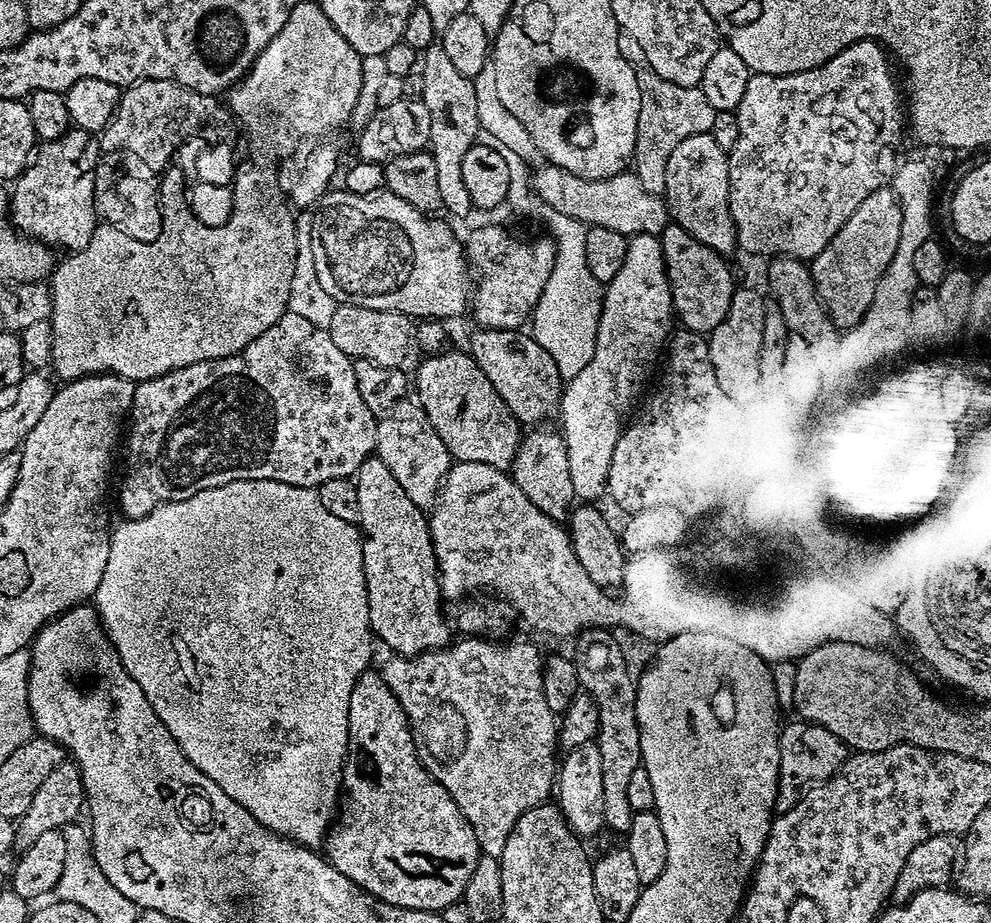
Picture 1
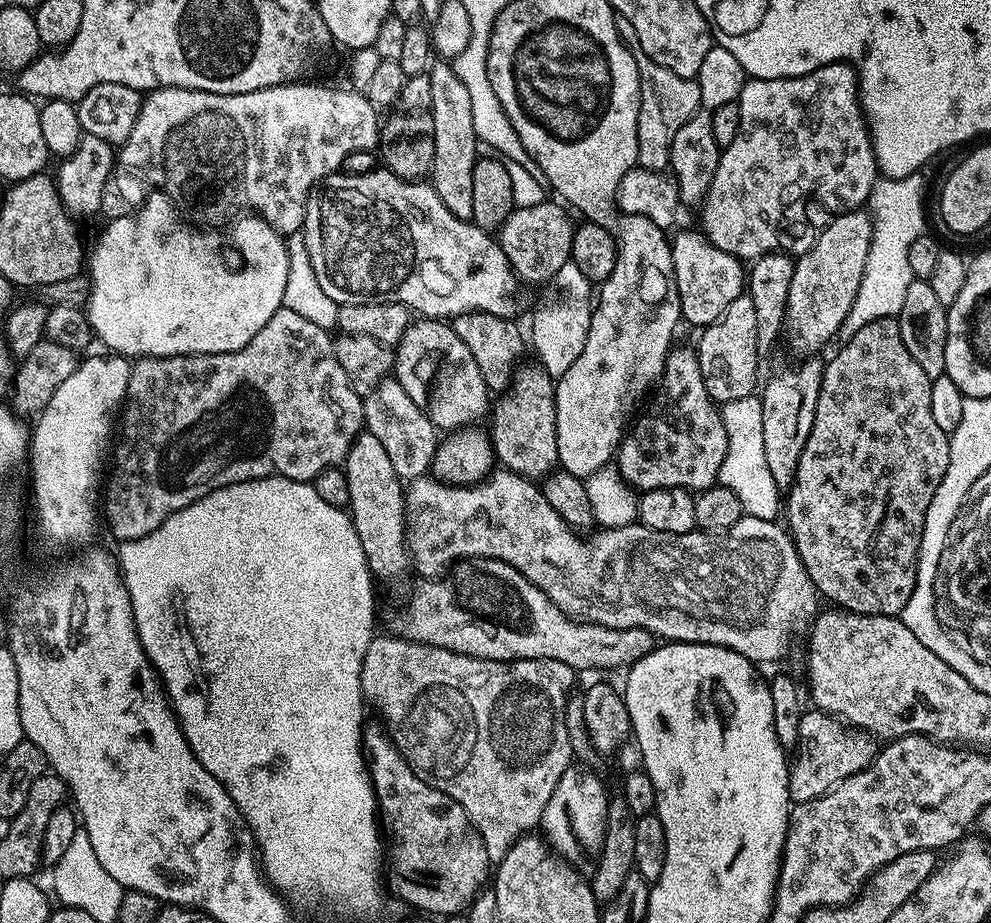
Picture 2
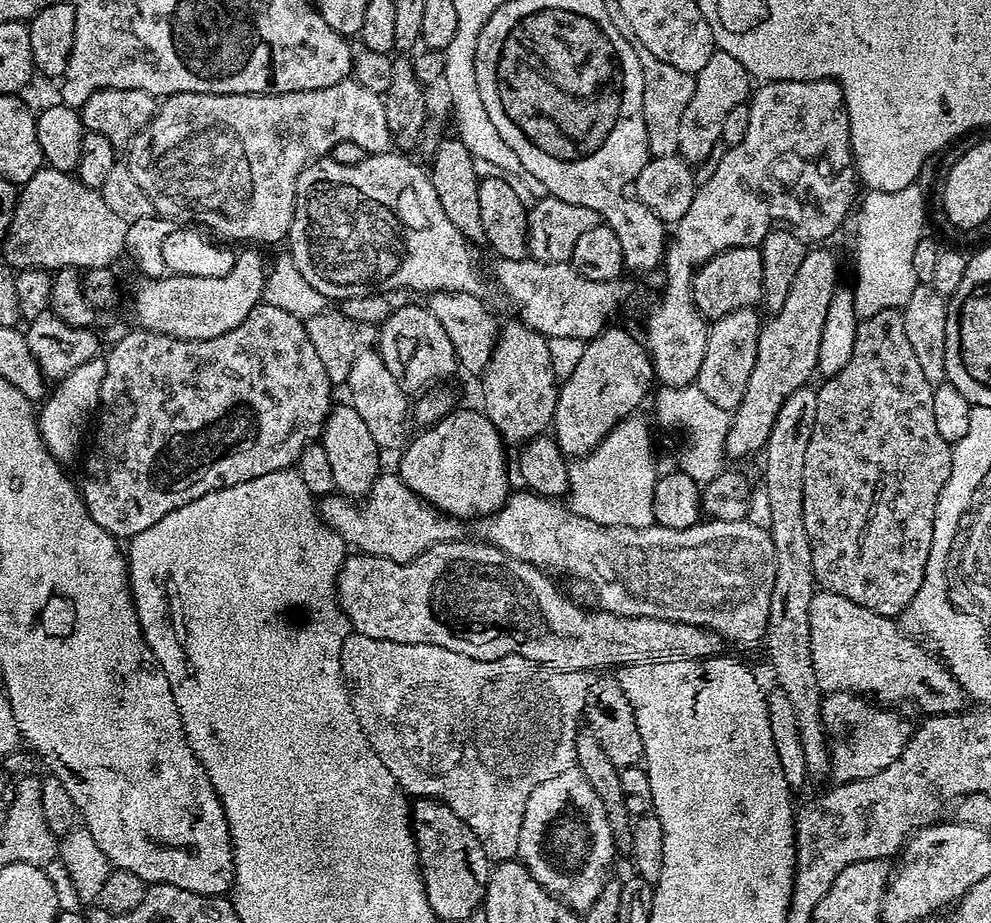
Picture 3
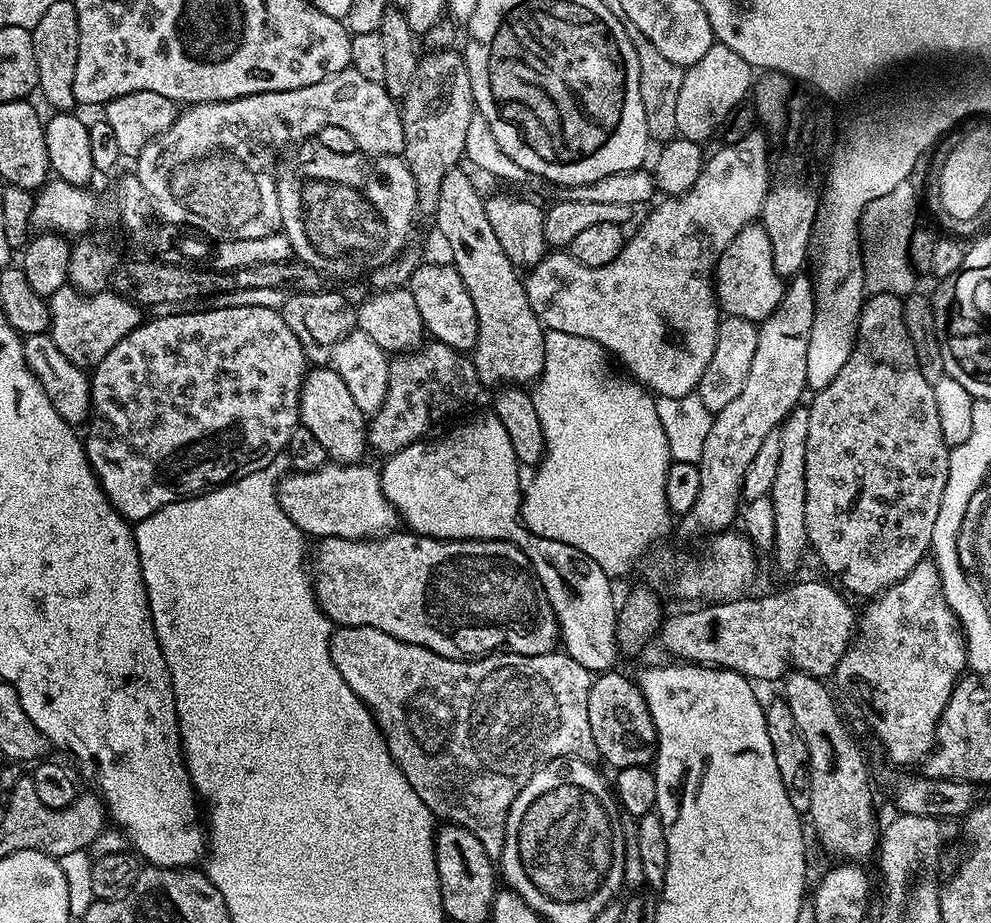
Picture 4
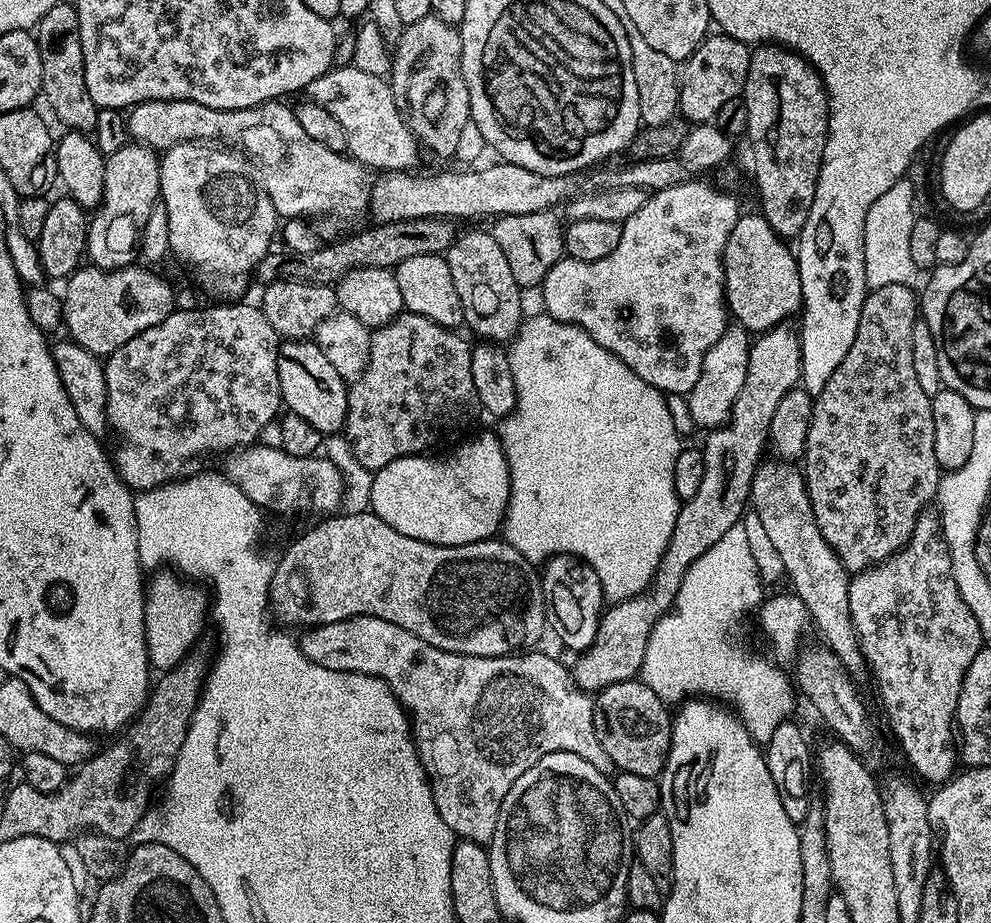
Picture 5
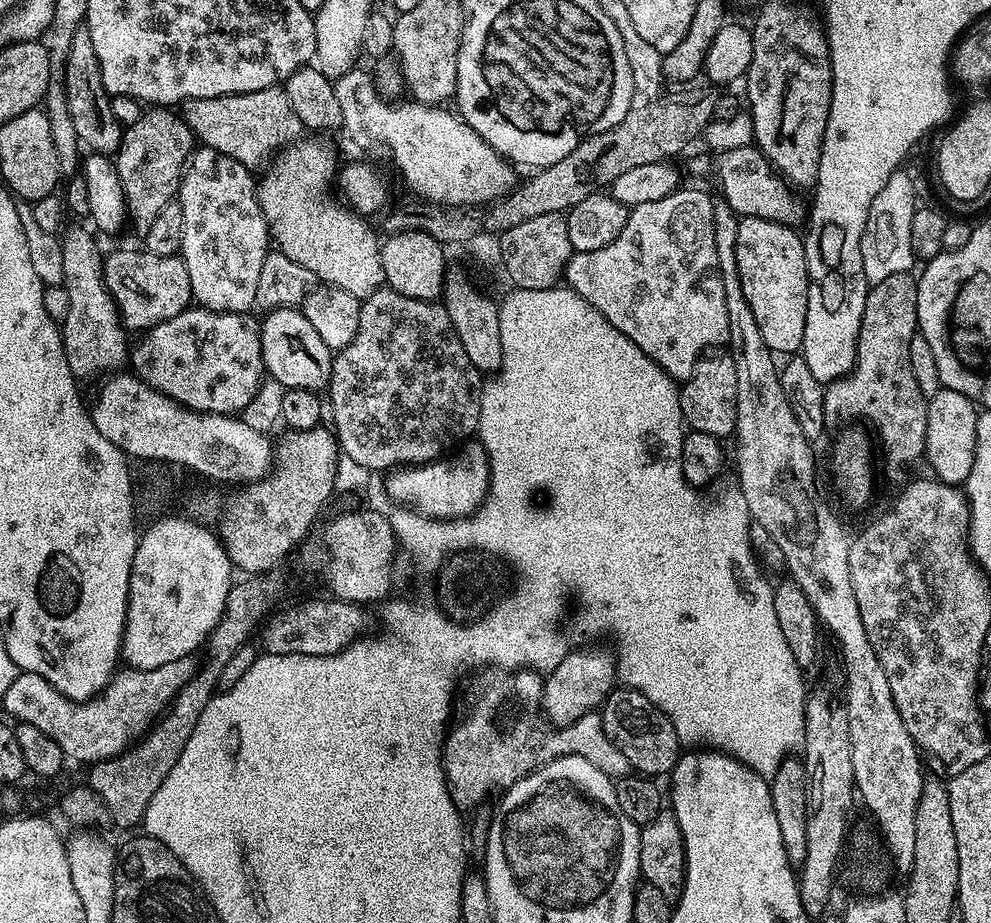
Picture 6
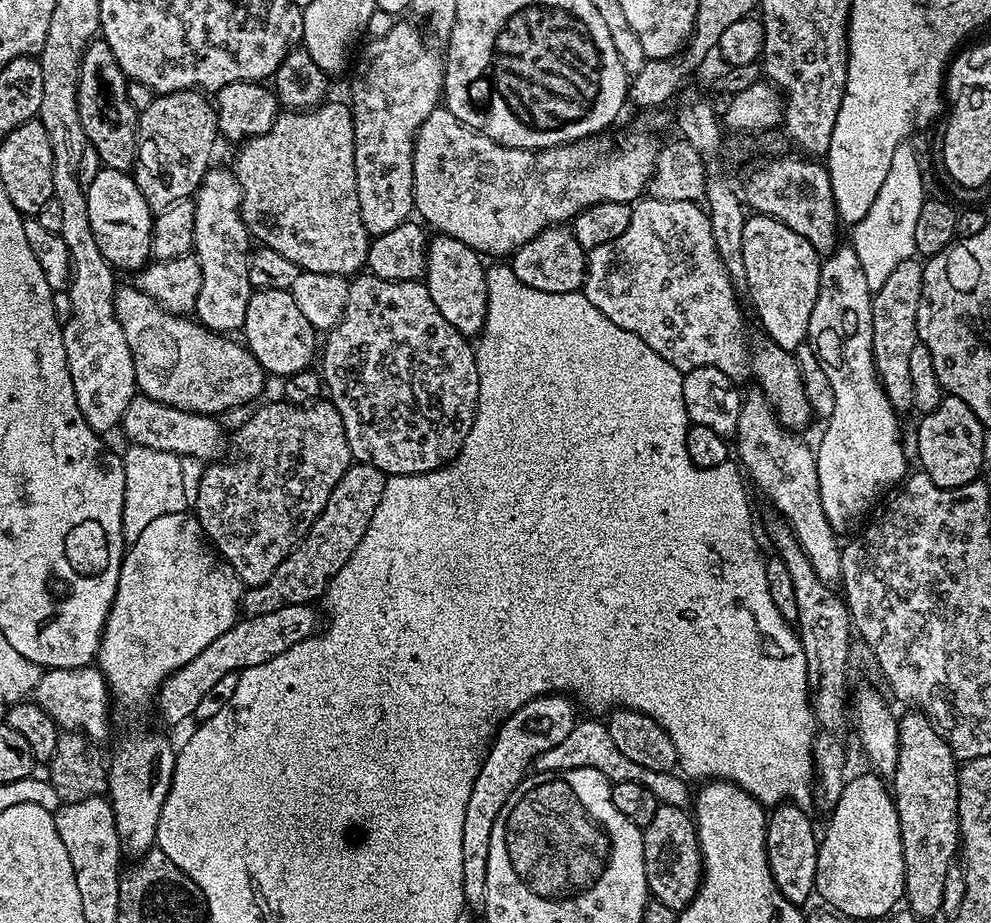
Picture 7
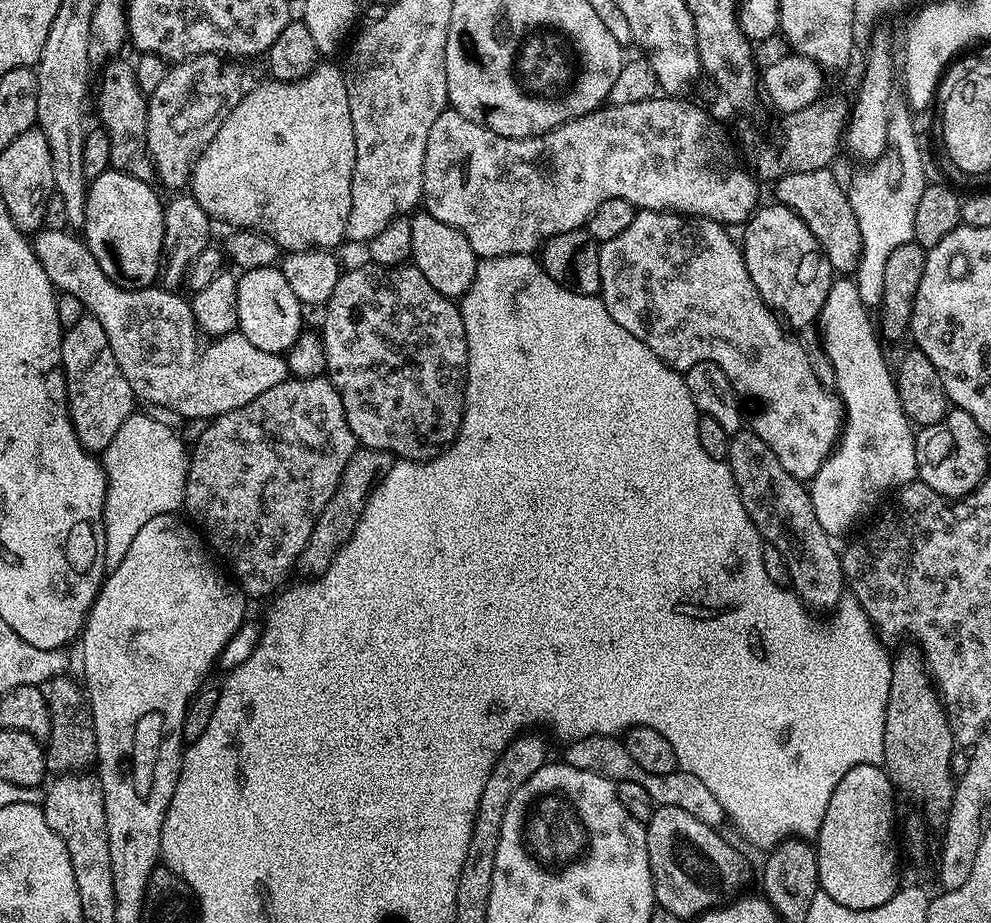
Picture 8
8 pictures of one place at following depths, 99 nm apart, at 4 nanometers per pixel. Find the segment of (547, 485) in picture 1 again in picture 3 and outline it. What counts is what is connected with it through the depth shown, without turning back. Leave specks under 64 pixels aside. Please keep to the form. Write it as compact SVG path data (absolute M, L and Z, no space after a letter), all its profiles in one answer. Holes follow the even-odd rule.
M523 322L515 323L499 329L480 388L484 391L482 411L500 432L504 444L523 446L549 431L556 409L558 373L550 358L549 337L527 328Z

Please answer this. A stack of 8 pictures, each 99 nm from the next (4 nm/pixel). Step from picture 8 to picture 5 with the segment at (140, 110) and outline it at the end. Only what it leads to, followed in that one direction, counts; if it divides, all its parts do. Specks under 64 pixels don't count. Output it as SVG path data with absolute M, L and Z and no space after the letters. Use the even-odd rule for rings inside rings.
M62 2L46 14L36 25L35 37L42 54L42 100L52 107L52 112L73 132L91 133L96 127L98 111L90 90L86 90L86 74L82 62L82 42L78 30L78 14L72 2Z

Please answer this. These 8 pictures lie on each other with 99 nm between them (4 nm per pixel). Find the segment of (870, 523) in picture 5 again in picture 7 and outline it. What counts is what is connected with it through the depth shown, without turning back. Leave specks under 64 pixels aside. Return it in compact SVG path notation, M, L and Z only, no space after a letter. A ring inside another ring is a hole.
M919 259L898 262L898 266L894 266L894 270L886 278L882 290L875 292L872 298L872 361L880 385L886 390L886 398L890 398L892 407L900 414L913 407L914 386L910 386L910 354L920 339L916 319L922 298L923 277L924 264Z

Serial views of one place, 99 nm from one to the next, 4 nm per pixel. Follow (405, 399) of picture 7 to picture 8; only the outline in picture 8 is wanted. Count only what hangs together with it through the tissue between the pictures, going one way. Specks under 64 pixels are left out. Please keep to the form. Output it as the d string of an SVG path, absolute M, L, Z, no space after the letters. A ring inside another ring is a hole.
M401 266L398 268L352 268L345 271L338 278L338 286L334 286L334 294L330 294L328 303L323 309L324 349L326 350L327 379L332 381L338 394L342 398L342 410L346 410L346 422L354 434L357 445L374 450L386 450L401 460L433 460L439 456L453 440L456 439L460 423L466 411L466 381L468 378L468 329L462 322L459 307L448 300L414 266Z

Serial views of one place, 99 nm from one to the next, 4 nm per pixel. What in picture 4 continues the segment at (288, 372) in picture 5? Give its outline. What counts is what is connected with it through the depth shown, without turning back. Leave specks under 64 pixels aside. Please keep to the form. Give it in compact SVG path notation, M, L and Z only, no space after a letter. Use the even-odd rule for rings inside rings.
M312 366L305 371L304 385L300 388L300 422L318 438L329 461L337 464L354 464L365 459L368 435L366 413L358 410L346 382L330 366Z

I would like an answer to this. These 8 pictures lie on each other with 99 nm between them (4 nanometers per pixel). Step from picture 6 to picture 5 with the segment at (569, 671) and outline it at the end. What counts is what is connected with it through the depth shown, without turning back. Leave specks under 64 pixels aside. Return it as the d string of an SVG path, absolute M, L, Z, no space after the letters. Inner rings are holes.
M787 323L779 324L777 328L759 333L751 341L752 349L748 355L746 382L734 402L732 416L728 419L727 424L711 429L705 435L708 437L705 438L704 444L702 443L704 453L702 483L698 485L698 494L694 494L694 498L683 501L679 505L676 525L674 530L668 533L668 545L660 558L660 565L656 567L652 577L650 590L645 590L638 596L632 596L628 600L621 600L605 607L600 617L598 634L594 638L594 642L585 652L579 653L575 657L576 668L574 664L570 675L578 687L584 689L585 692L596 694L601 688L610 686L614 682L634 680L641 675L646 658L646 642L652 641L654 626L670 611L686 570L690 570L692 563L698 558L702 558L702 554L706 554L706 550L710 550L710 546L714 546L714 542L718 542L718 538L722 538L722 534L726 534L726 530L730 530L730 526L741 523L741 519L750 504L752 479L762 457L765 455L765 453L763 454L764 446L766 450L766 441L769 439L768 427L771 425L774 410L778 410L778 402L781 402L787 392L797 387L802 380L800 374L800 354L802 351L800 337L797 329L788 327Z

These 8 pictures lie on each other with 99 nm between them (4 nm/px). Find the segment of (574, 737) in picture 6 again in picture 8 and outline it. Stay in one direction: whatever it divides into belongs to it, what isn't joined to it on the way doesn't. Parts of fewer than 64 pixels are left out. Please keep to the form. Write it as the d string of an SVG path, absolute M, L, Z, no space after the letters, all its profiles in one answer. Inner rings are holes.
M591 736L581 740L573 740L567 745L568 748L562 756L563 763L574 766L578 770L586 770L598 774L602 778L611 780L625 780L626 782L638 782L638 786L646 789L646 794L658 806L678 806L678 810L686 810L698 822L706 822L706 826L719 829L720 823L725 823L726 817L722 810L722 802L714 798L714 793L707 789L694 774L683 770L677 770L670 774L650 774L650 770L642 770L634 758L630 758L623 739L615 736Z

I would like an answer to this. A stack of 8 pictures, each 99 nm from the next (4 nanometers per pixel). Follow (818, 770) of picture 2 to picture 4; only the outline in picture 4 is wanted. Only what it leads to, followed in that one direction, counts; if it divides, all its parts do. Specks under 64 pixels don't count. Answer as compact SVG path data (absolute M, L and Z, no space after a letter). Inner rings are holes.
M931 559L918 562L918 566L914 566L906 578L902 578L902 582L887 588L865 604L868 605L864 612L862 608L858 616L858 635L840 660L834 681L864 707L873 734L880 739L885 754L892 759L889 761L896 766L916 766L932 751L942 710L946 710L950 694L969 667L968 641L964 638L960 619L946 602L940 572Z

